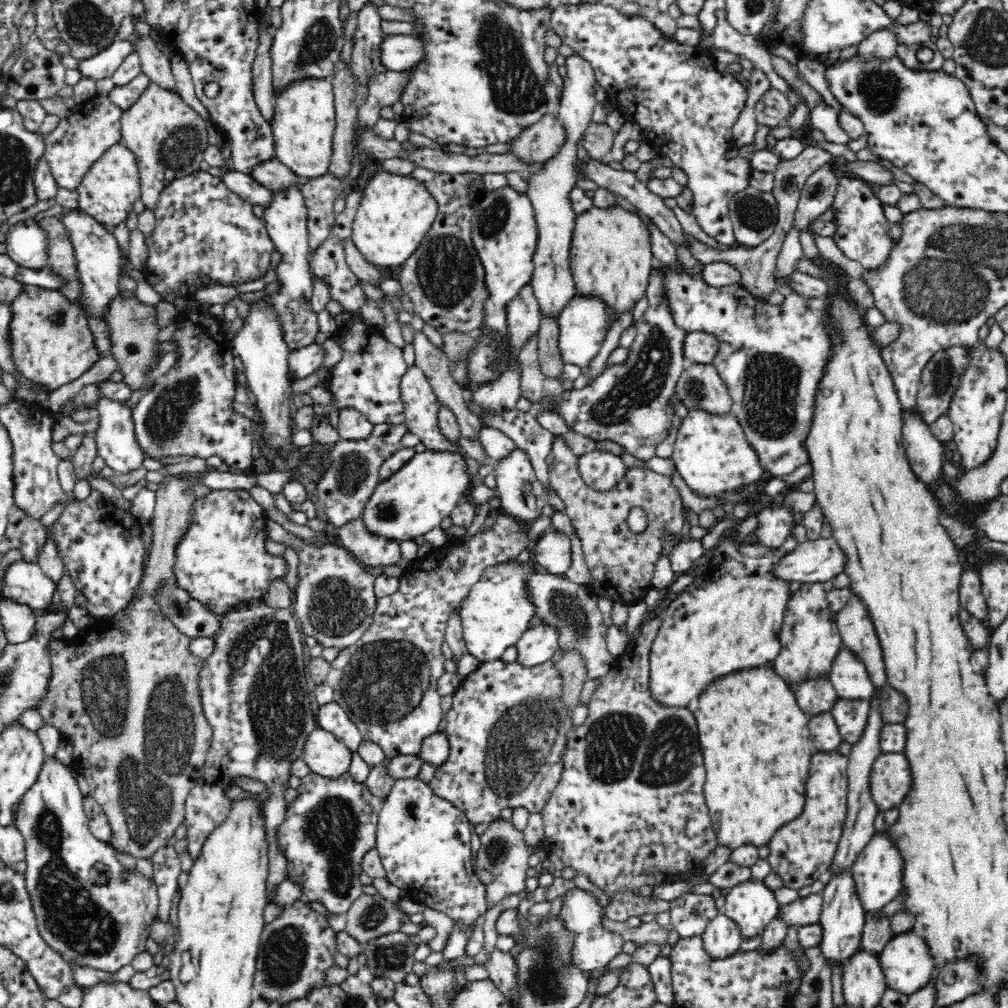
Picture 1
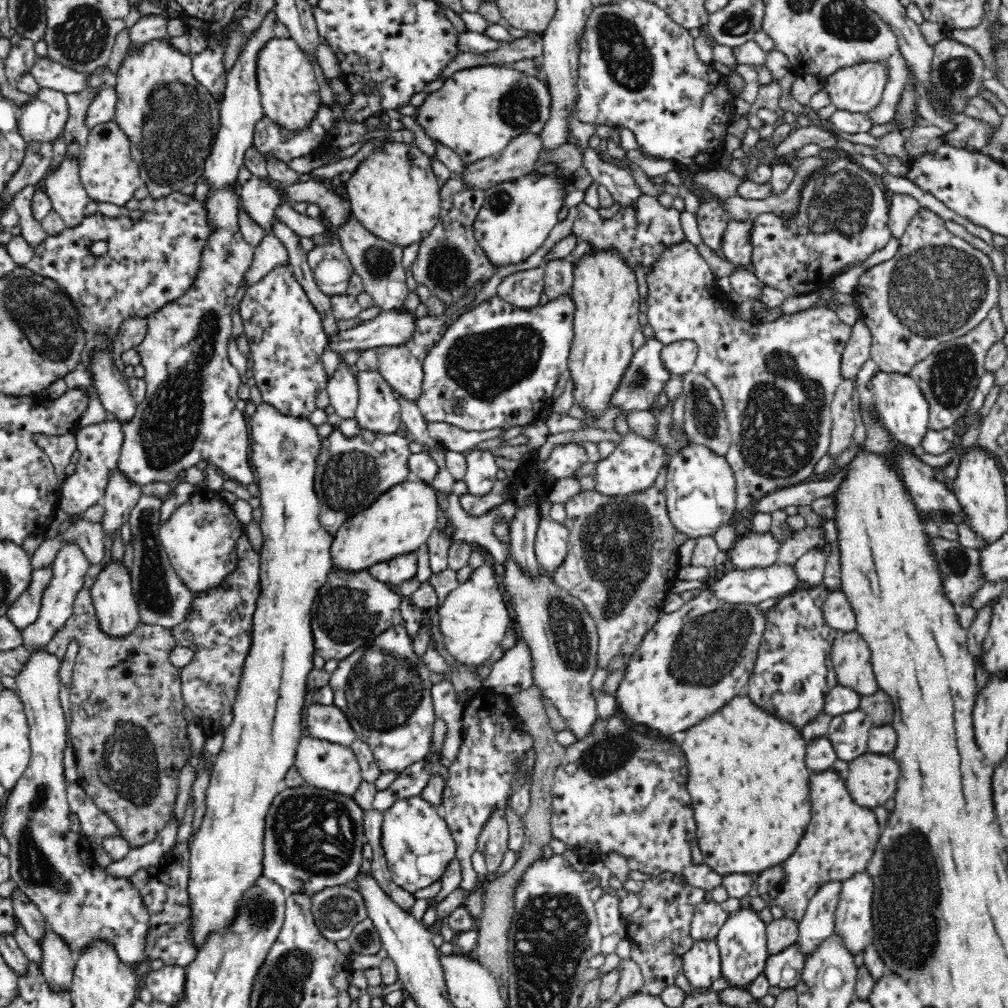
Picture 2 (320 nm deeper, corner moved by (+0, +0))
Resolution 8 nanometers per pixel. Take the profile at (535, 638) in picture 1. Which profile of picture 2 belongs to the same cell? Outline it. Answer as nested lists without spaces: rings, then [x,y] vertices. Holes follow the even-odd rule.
[[[518,636],[509,649],[499,653],[483,686],[512,696],[535,684],[533,670],[531,648],[524,638]]]

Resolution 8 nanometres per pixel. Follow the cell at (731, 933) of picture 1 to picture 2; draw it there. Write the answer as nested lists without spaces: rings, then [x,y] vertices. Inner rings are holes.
[[[716,938],[694,941],[683,954],[682,962],[684,976],[691,987],[710,987],[722,977],[722,957]]]

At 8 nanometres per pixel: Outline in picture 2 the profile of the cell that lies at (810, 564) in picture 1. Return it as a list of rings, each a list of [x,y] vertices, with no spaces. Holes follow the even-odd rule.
[[[795,564],[729,571],[714,583],[716,595],[730,603],[758,604],[768,598],[790,595],[802,586]]]

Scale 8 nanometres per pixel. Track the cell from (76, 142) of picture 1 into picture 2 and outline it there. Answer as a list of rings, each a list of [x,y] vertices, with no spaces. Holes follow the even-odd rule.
[[[67,152],[58,166],[48,171],[44,186],[53,210],[64,219],[66,227],[77,225],[85,217],[84,208],[90,198],[80,178],[78,153]]]

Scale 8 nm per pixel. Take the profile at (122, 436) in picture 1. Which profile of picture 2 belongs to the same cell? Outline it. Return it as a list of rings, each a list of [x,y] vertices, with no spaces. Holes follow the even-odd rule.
[[[116,466],[111,470],[100,504],[104,506],[101,521],[103,531],[113,540],[120,534],[120,528],[129,520],[131,510],[142,494],[141,486],[134,483],[120,467]]]

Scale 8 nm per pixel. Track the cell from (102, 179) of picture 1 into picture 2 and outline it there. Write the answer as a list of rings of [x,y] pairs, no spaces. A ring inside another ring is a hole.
[[[110,121],[91,128],[84,148],[78,152],[80,157],[80,178],[90,200],[110,202],[116,206],[126,206],[134,198],[134,192],[145,184],[140,176],[139,166],[131,155],[131,142],[119,126]]]

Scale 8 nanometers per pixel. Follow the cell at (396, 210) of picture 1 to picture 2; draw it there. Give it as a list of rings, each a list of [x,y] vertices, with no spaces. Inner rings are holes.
[[[393,140],[384,144],[380,150],[374,151],[372,156],[368,156],[356,168],[346,182],[345,189],[346,194],[348,194],[350,210],[356,215],[356,218],[374,236],[400,248],[406,248],[406,246],[412,246],[412,244],[418,244],[418,242],[424,240],[424,237],[430,234],[432,228],[440,220],[442,203],[438,178],[432,171],[428,155],[416,147],[415,144]]]

